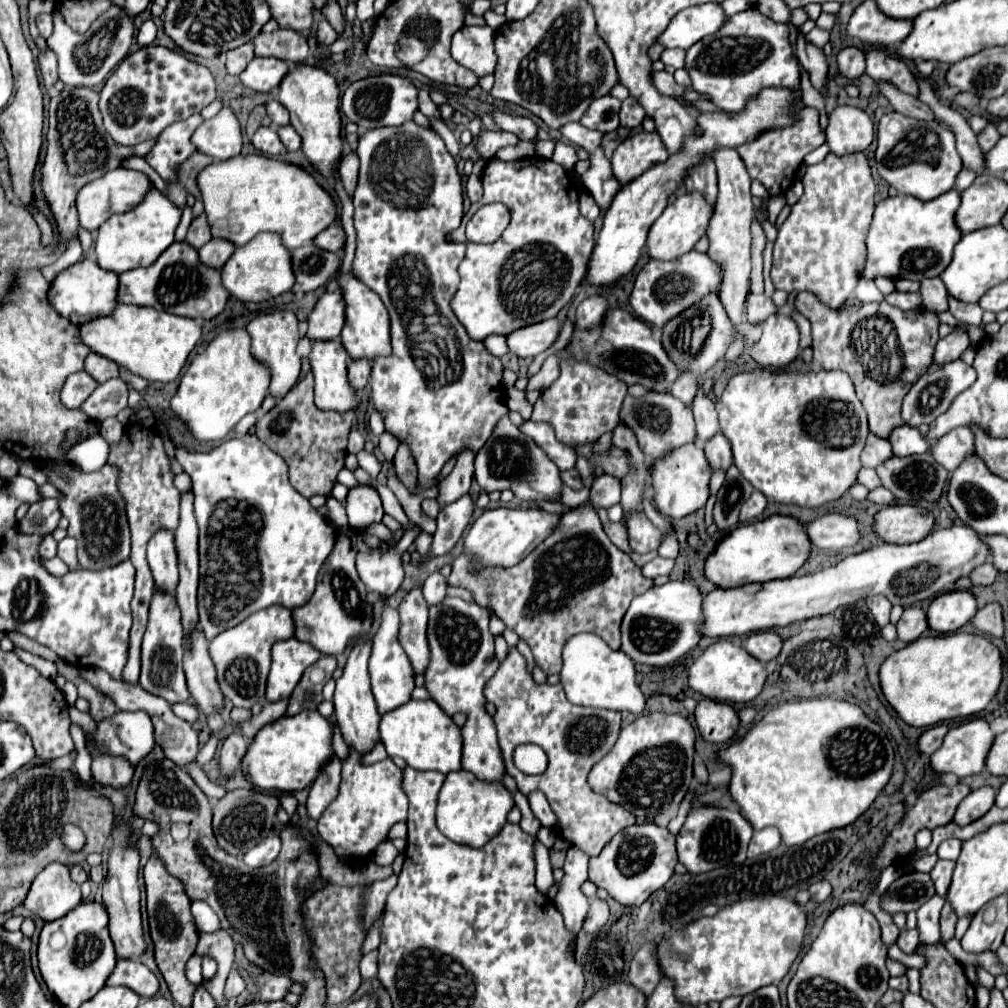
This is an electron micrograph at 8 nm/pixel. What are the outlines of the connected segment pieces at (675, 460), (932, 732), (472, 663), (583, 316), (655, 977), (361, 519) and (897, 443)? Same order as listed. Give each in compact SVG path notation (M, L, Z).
M685 444L667 452L663 458L657 458L651 464L651 486L655 490L655 496L653 496L655 508L663 516L669 516L673 520L703 508L709 498L709 478L711 478L711 472L707 470L707 460L701 446Z
M943 724L929 728L929 730L919 738L919 742L917 742L921 754L933 754L935 750L939 750L941 744L943 744L945 734L947 734L947 726L943 726Z
M445 598L443 604L429 608L429 628L427 628L427 638L431 646L431 664L425 672L427 678L427 690L431 692L433 700L447 712L447 714L465 714L467 722L463 724L463 768L469 772L477 772L481 780L501 780L505 774L503 768L503 758L499 756L499 744L497 744L497 734L495 734L495 724L493 718L485 710L485 684L489 678L497 672L499 662L495 660L493 652L493 636L489 634L489 614L485 608L477 604L469 604L461 598Z
M599 294L585 298L579 308L577 308L577 320L575 326L579 328L591 328L591 326L599 326L603 316L607 312L607 300Z
M645 942L639 952L635 954L631 968L629 968L629 982L643 992L647 998L653 994L655 986L661 980L659 966L655 964L655 954L653 954L653 942Z
M357 484L349 488L345 506L347 506L347 516L349 516L349 526L355 530L365 528L373 522L381 522L385 514L379 492L371 484Z
M895 426L889 434L889 442L895 456L911 456L929 450L927 440L923 440L919 430L911 426Z

